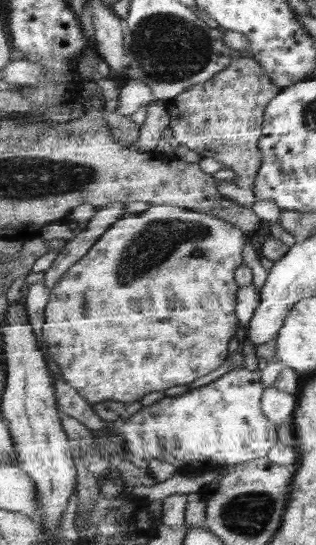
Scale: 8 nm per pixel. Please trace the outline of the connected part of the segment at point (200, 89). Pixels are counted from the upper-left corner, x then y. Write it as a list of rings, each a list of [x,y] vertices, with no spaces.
[[[240,57],[231,66],[206,82],[189,87],[176,98],[167,102],[171,118],[169,123],[173,141],[171,145],[185,145],[197,152],[201,158],[211,157],[223,165],[223,169],[232,170],[237,174],[233,180],[241,189],[254,190],[257,175],[261,169],[260,139],[264,133],[264,115],[269,102],[282,92],[268,76],[264,67],[255,58]]]

